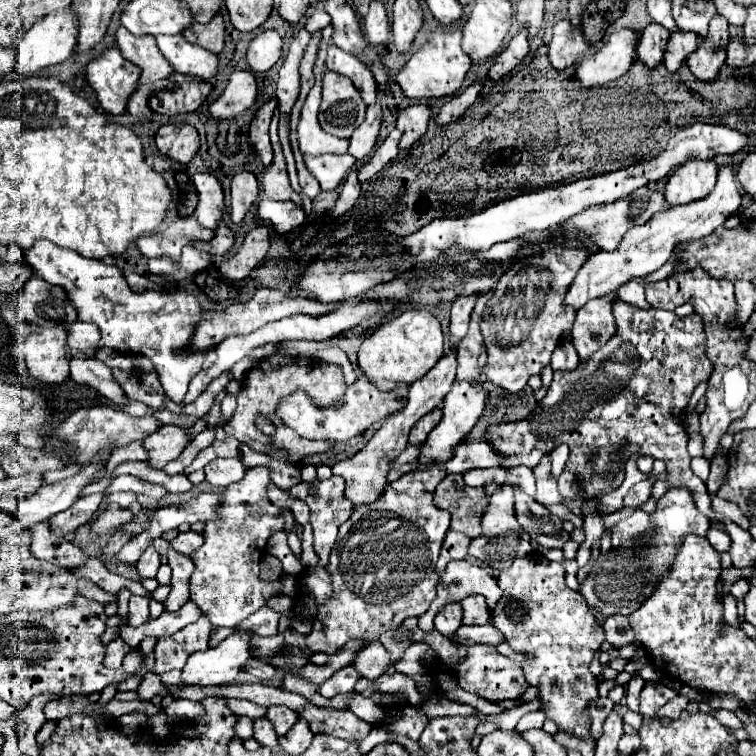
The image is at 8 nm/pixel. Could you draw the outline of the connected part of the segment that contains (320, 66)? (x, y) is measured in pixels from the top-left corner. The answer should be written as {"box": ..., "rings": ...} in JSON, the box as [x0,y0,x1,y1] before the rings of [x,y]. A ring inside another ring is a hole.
{"box":[298,27,348,155],"rings":[[[326,27],[322,31],[322,41],[320,41],[320,51],[318,51],[318,61],[314,67],[314,77],[316,83],[310,89],[306,103],[302,107],[300,123],[298,123],[298,141],[300,141],[300,151],[304,155],[324,155],[324,153],[336,153],[342,155],[348,149],[348,139],[334,137],[326,131],[322,131],[318,123],[318,109],[320,109],[320,99],[322,99],[322,73],[326,69],[324,59],[326,59],[326,49],[332,43],[332,27]]]}

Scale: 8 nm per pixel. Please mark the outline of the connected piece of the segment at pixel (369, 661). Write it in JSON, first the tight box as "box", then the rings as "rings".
{"box":[352,641,390,679],"rings":[[[374,641],[362,647],[352,661],[352,667],[356,667],[358,675],[364,679],[380,677],[388,665],[390,665],[390,653],[382,647],[380,641]]]}

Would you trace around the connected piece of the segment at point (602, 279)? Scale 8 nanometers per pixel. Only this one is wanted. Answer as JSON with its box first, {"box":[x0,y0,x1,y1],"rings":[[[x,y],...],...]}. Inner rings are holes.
{"box":[564,167,742,311],"rings":[[[722,167],[718,171],[718,183],[708,197],[704,197],[700,201],[694,201],[694,203],[688,203],[688,205],[670,207],[668,211],[658,211],[648,223],[644,223],[640,227],[632,227],[624,235],[618,249],[598,251],[596,255],[590,255],[586,259],[586,263],[582,265],[582,269],[578,271],[578,275],[574,277],[574,283],[570,285],[568,293],[566,293],[564,305],[570,305],[578,311],[590,299],[604,297],[612,291],[618,291],[618,287],[628,283],[630,279],[646,277],[648,273],[660,269],[670,259],[672,249],[674,249],[676,243],[694,241],[694,239],[702,239],[702,237],[710,235],[730,215],[734,215],[738,211],[740,201],[742,201],[738,189],[740,189],[740,185],[738,185],[738,179],[736,179],[734,171],[730,167]]]}

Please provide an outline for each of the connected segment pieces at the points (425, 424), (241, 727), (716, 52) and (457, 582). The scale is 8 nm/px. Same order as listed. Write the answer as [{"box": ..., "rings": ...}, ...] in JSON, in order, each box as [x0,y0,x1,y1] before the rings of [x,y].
[{"box":[408,409,442,445],"rings":[[[434,409],[430,411],[430,415],[424,415],[410,431],[410,439],[408,439],[408,445],[422,445],[428,437],[428,433],[436,427],[436,423],[440,421],[442,417],[442,411],[440,409]]]},{"box":[236,717,254,741],"rings":[[[240,717],[236,723],[236,735],[246,741],[252,739],[252,733],[254,733],[254,721],[250,717]]]},{"box":[688,15,730,83],"rings":[[[716,15],[710,21],[708,37],[688,57],[688,67],[698,81],[712,83],[718,77],[718,71],[726,61],[726,43],[728,41],[730,41],[728,23],[726,23],[726,19],[722,19],[722,15]]]},{"box":[418,559,502,633],"rings":[[[464,559],[456,561],[456,563],[448,563],[444,575],[440,577],[436,599],[430,605],[430,609],[418,619],[418,625],[426,633],[432,631],[434,629],[432,627],[434,617],[444,605],[462,601],[470,595],[484,595],[486,603],[488,603],[488,609],[494,611],[494,607],[498,605],[498,601],[502,597],[502,589],[494,581],[494,577],[490,577],[488,571],[478,567],[478,565],[472,565]]]}]

